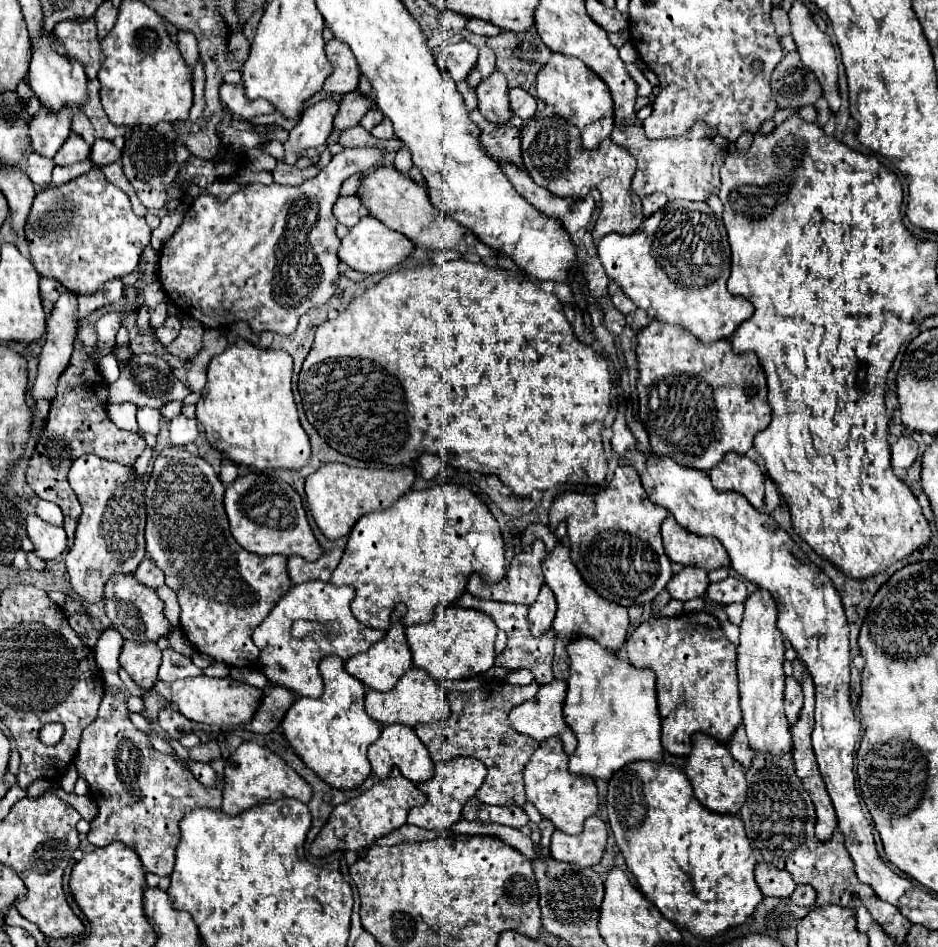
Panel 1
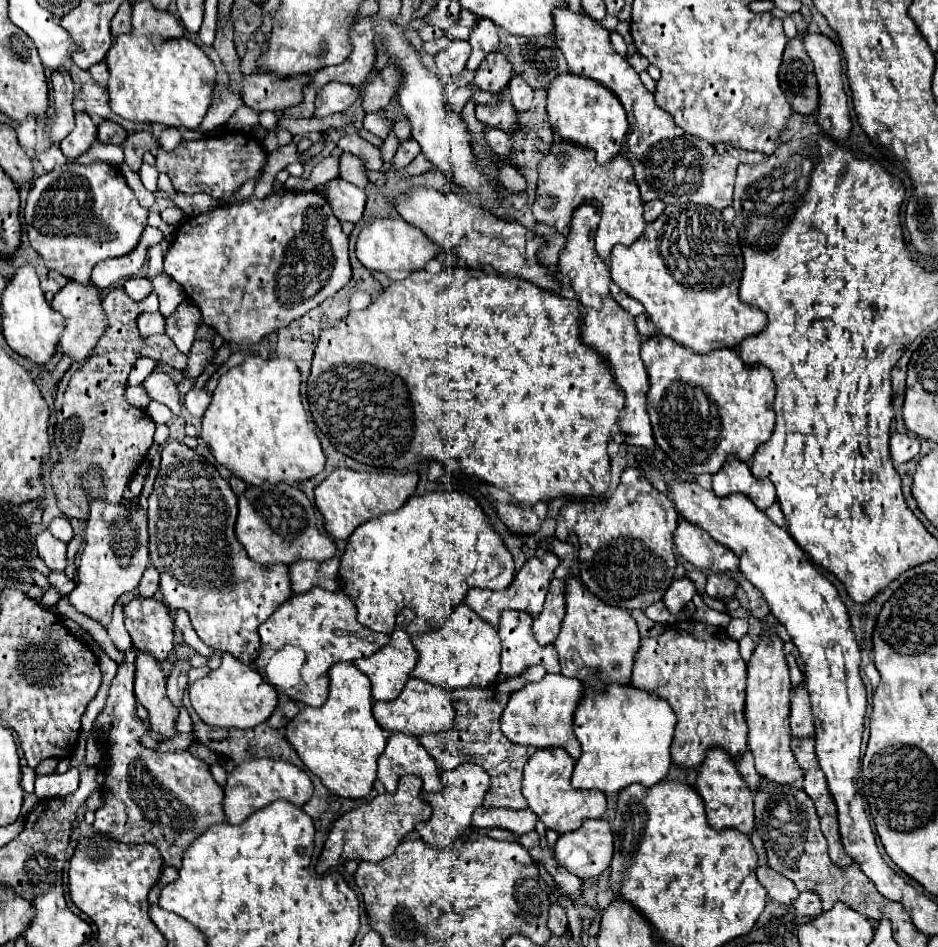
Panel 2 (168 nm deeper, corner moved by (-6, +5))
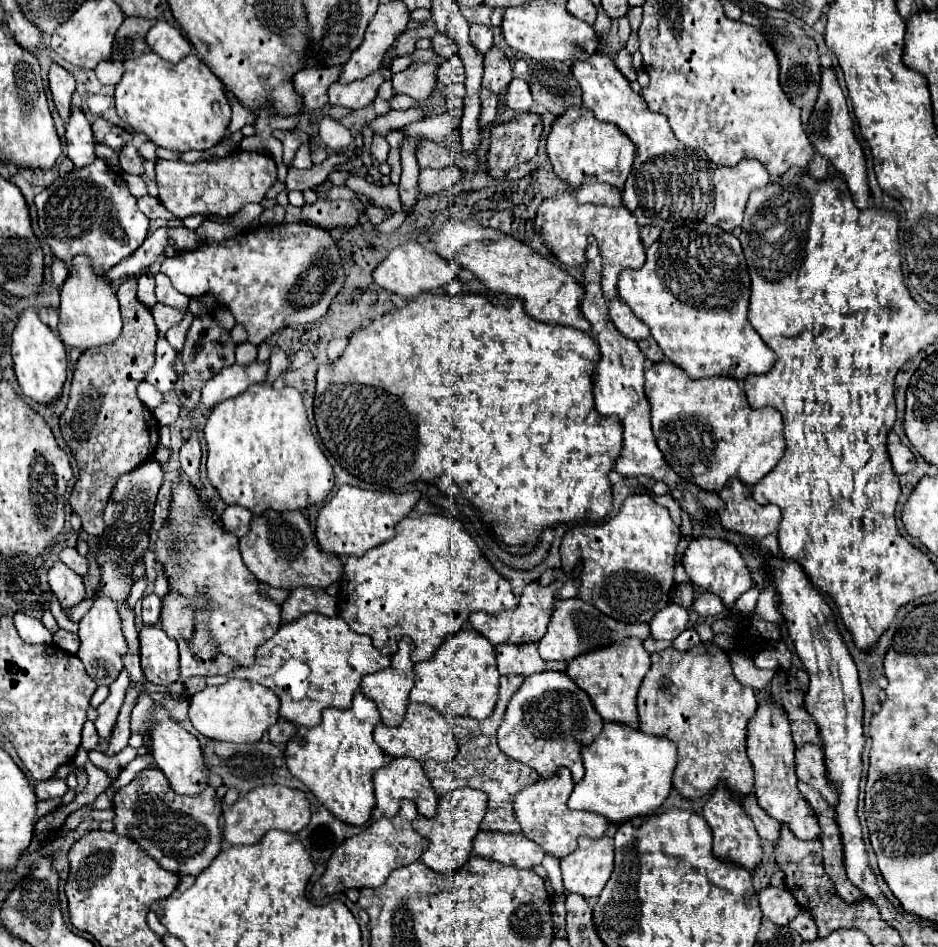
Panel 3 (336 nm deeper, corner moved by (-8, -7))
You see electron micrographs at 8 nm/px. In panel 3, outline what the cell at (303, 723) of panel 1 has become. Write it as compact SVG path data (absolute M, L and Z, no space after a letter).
M356 692L350 708L326 708L318 726L308 728L306 732L296 732L286 744L288 770L302 780L336 818L354 826L362 826L370 820L372 808L376 806L372 772L386 764L386 754L372 740L372 730L378 722L380 714L374 700Z

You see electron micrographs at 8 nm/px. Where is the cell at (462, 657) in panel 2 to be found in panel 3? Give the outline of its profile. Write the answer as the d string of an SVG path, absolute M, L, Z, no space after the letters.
M472 628L452 634L432 658L418 662L414 666L414 672L416 684L410 692L410 700L428 704L444 712L448 718L472 716L480 720L484 716L490 716L492 708L496 706L500 674L496 672L494 646L488 642L488 638L480 636Z

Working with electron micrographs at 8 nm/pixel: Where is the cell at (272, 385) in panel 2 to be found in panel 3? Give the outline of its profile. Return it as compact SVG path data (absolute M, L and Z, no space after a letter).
M258 382L248 386L244 394L220 402L208 416L204 440L208 446L206 468L210 484L220 492L226 504L246 506L254 514L264 512L264 508L304 510L310 504L322 502L334 486L332 466L312 434L302 396L292 386L284 386L278 390L268 382Z

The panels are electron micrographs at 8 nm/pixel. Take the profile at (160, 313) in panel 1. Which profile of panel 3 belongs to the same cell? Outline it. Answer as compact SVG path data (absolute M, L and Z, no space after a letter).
M162 272L156 274L156 298L158 302L174 308L174 310L180 310L180 312L188 312L188 302L190 298L180 294L168 280L168 276L164 276Z

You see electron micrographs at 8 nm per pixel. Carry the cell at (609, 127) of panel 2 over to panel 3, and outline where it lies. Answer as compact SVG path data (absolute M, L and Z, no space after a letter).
M570 106L556 118L548 134L548 158L554 172L570 186L580 186L584 176L598 176L600 182L622 188L634 162L634 144L618 126L600 122L586 106Z

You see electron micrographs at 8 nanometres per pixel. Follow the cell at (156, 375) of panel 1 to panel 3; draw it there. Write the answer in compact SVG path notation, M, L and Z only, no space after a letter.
M162 402L162 404L154 410L154 416L156 416L156 420L158 420L160 424L170 426L170 424L174 424L176 418L178 418L178 406L172 404L172 402Z

